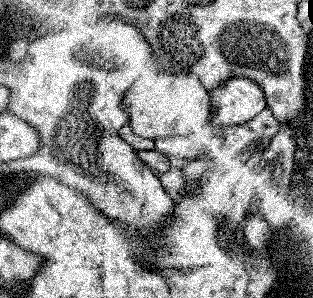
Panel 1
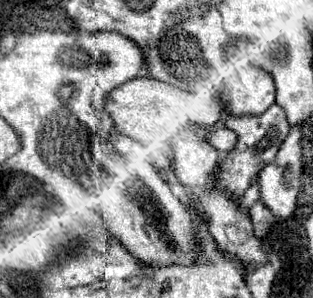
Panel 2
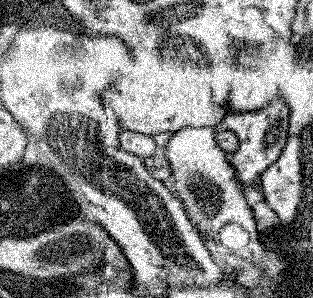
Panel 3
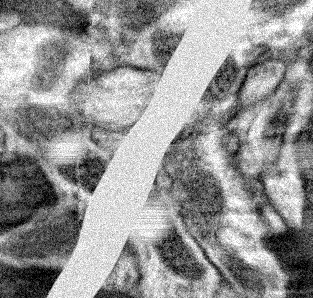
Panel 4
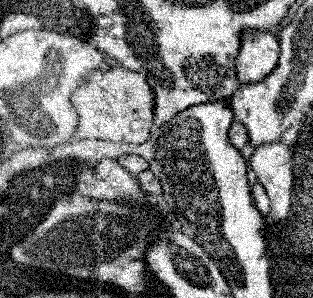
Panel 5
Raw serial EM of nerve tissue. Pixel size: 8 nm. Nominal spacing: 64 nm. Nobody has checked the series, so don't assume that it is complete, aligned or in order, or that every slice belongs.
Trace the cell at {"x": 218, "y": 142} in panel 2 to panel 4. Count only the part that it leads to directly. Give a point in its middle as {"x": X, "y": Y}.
{"x": 232, "y": 141}

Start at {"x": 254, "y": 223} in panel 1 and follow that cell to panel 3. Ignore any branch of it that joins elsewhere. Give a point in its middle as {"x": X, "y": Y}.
{"x": 266, "y": 220}

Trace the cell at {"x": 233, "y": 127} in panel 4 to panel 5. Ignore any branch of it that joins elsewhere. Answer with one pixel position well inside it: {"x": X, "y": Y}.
{"x": 266, "y": 109}

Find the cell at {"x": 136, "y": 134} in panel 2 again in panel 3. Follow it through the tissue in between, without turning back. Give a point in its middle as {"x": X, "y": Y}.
{"x": 150, "y": 104}

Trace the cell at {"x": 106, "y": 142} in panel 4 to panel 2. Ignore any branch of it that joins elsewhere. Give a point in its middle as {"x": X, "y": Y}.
{"x": 127, "y": 148}

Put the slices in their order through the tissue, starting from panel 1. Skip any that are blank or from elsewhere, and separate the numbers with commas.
1, 2, 3, 4, 5

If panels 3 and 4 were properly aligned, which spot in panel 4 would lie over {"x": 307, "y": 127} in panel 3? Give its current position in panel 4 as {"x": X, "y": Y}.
{"x": 304, "y": 128}

